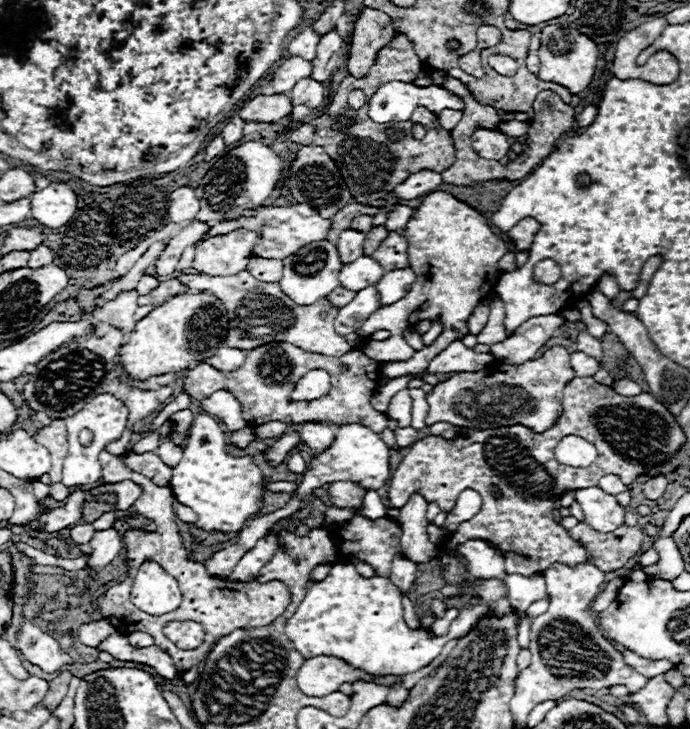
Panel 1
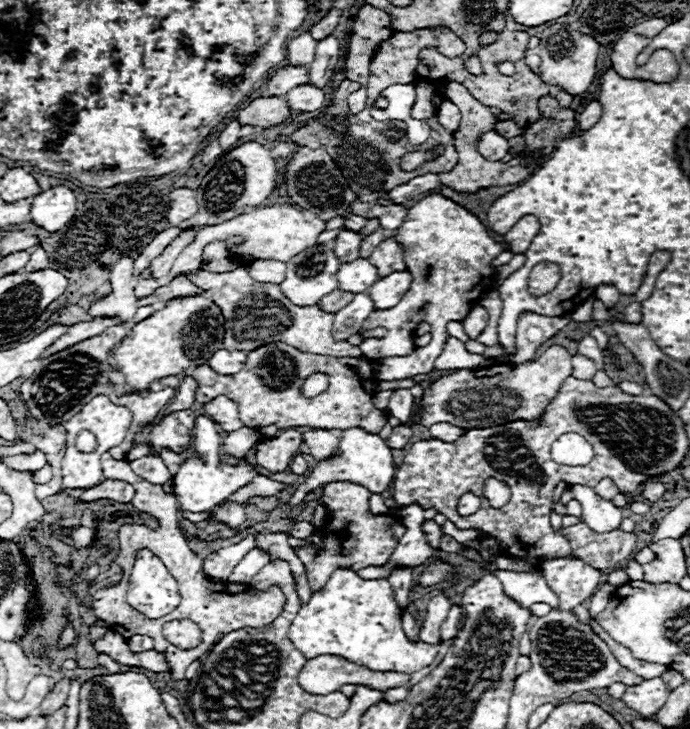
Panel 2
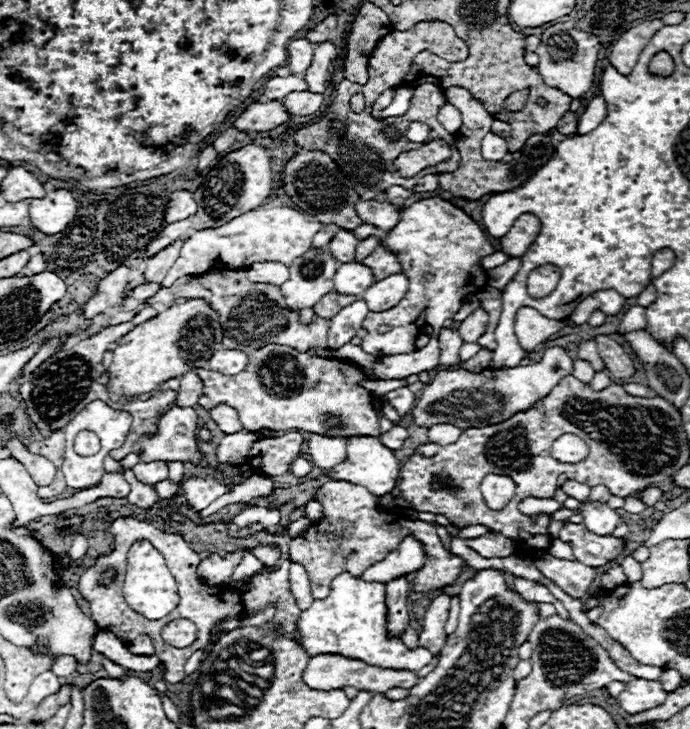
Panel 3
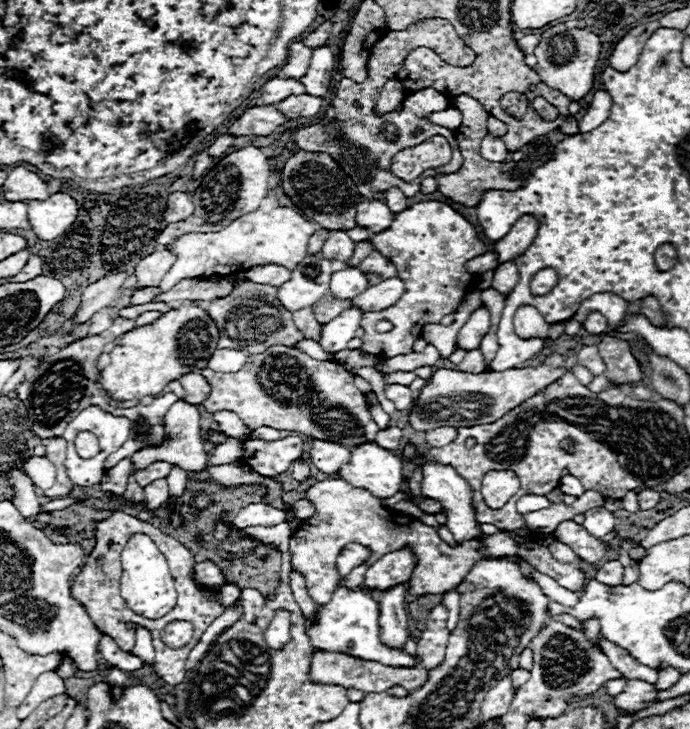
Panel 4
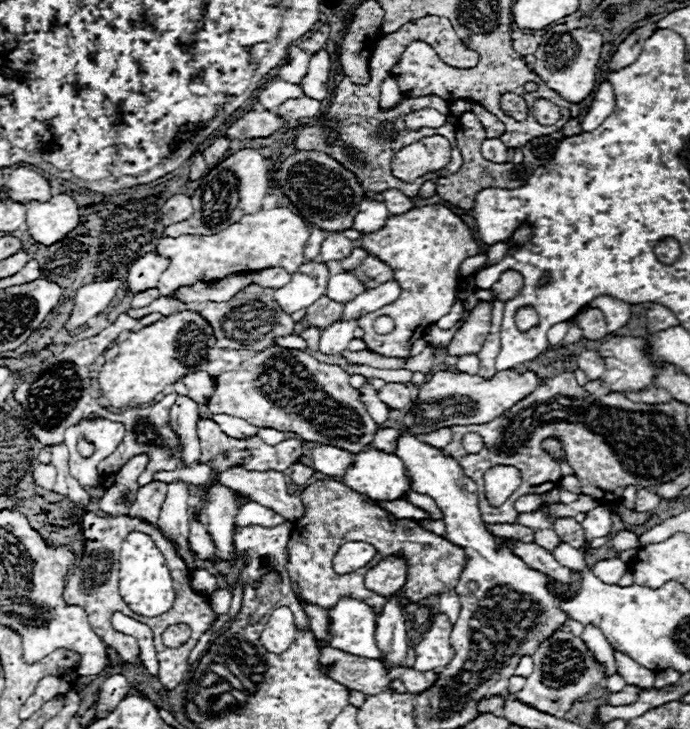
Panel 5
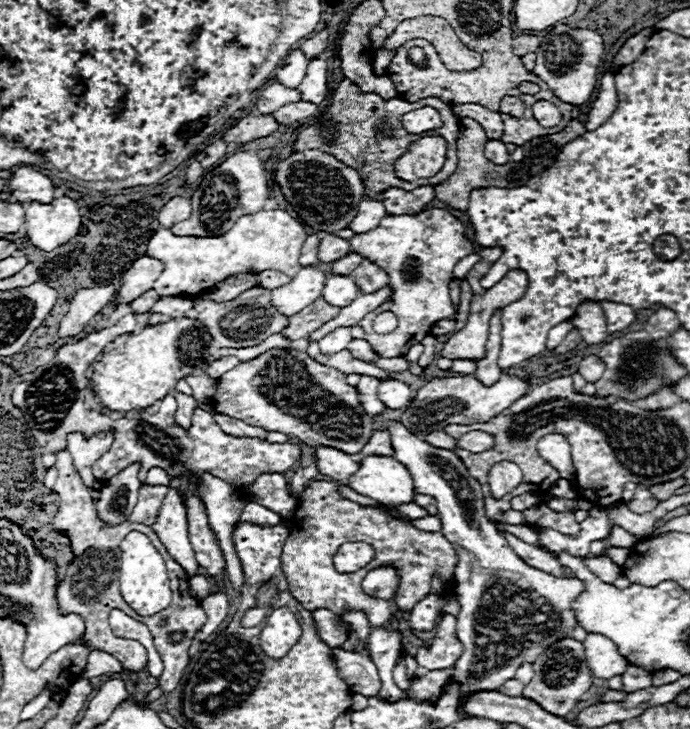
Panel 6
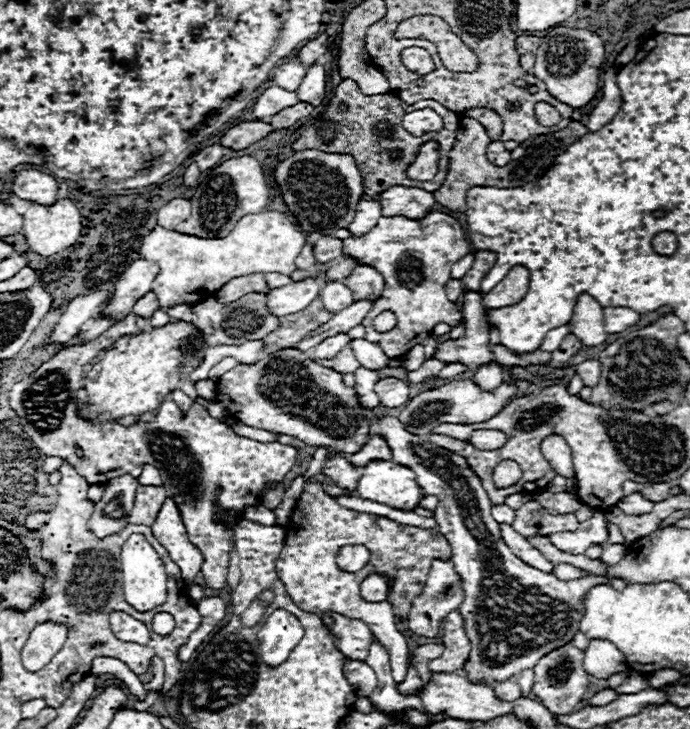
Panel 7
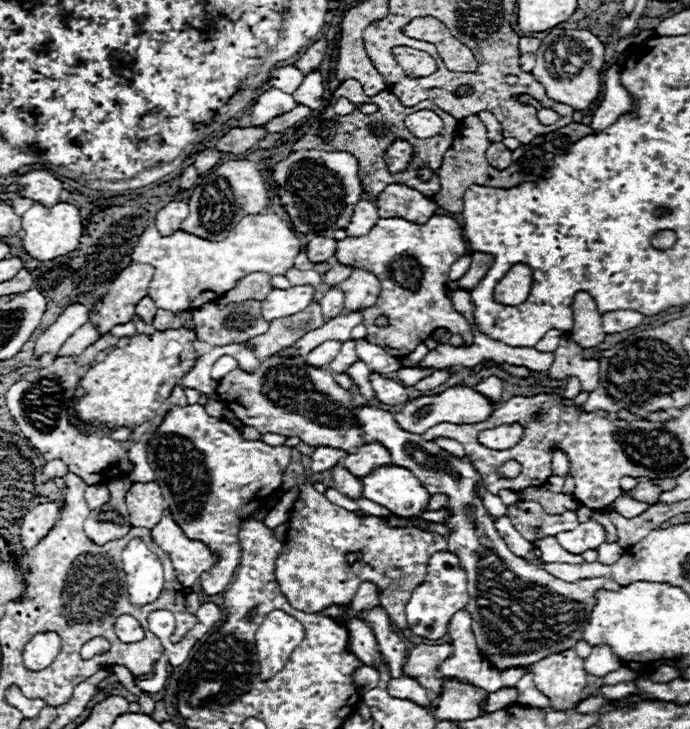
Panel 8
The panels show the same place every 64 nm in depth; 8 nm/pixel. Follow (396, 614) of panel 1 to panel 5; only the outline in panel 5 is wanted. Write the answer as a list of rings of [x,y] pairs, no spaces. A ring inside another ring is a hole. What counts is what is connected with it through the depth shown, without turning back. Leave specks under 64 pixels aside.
[[[342,598],[340,604],[336,604],[336,608],[330,610],[330,644],[320,642],[322,646],[332,646],[332,648],[342,648],[344,652],[354,652],[356,656],[370,656],[370,658],[378,658],[378,648],[374,644],[374,626],[376,626],[376,618],[372,608],[368,608],[362,602],[350,600],[350,598]]]

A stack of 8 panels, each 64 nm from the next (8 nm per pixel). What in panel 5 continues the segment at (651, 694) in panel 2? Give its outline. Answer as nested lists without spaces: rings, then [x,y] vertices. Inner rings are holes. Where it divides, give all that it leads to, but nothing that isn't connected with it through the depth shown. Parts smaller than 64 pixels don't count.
[[[626,686],[624,690],[610,694],[608,702],[610,702],[610,704],[630,704],[630,702],[634,702],[634,698],[638,696],[638,692],[640,692],[640,690],[642,690],[642,688],[636,688],[636,686]]]

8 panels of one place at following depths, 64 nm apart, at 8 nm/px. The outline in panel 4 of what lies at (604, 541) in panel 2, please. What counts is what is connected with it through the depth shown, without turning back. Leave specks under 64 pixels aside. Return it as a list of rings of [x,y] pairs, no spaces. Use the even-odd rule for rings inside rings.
[[[574,520],[560,522],[558,528],[554,530],[554,536],[556,536],[556,540],[562,540],[564,544],[570,544],[570,548],[574,548],[574,552],[578,552],[578,556],[586,562],[598,562],[604,556],[604,552],[608,550],[604,542],[590,536]]]

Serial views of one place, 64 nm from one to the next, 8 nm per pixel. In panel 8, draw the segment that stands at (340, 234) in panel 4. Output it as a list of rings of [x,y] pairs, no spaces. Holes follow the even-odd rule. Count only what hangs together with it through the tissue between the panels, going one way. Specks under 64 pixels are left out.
[[[316,236],[312,238],[306,246],[306,254],[312,262],[326,262],[328,258],[334,256],[336,252],[336,240],[334,238],[322,238],[322,236]]]

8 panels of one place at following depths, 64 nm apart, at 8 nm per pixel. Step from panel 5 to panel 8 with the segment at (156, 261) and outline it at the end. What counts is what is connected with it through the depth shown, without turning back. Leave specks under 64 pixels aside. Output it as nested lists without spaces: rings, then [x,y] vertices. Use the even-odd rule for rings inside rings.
[[[132,264],[114,278],[108,292],[90,310],[90,322],[96,324],[100,336],[118,324],[138,320],[136,304],[146,296],[152,276],[154,268],[150,264]]]

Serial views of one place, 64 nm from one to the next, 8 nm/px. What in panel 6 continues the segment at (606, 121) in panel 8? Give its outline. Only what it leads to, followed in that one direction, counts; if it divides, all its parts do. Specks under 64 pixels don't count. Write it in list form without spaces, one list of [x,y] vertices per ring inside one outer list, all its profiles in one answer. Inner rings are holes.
[[[606,72],[600,78],[600,90],[598,90],[598,98],[594,100],[592,110],[588,112],[588,120],[586,120],[586,130],[596,130],[600,128],[618,108],[618,92],[616,92],[616,84],[614,84],[614,74]]]

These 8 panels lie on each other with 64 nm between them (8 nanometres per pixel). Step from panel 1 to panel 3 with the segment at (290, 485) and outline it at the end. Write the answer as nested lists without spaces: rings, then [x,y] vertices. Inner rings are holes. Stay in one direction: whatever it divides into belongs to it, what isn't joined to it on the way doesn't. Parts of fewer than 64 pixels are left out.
[[[254,474],[252,478],[248,478],[244,484],[236,486],[230,494],[220,496],[218,500],[214,500],[206,510],[200,512],[200,518],[208,518],[210,514],[218,512],[220,508],[228,506],[228,504],[236,504],[236,502],[248,502],[254,496],[266,496],[270,494],[270,490],[274,490],[274,482],[268,476],[262,474]]]

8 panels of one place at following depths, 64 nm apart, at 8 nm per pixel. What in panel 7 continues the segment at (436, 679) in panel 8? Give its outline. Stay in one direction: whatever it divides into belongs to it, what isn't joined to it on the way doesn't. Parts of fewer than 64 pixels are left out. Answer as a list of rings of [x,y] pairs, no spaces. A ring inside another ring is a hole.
[[[424,644],[424,646],[418,646],[414,652],[412,652],[412,658],[410,658],[410,664],[418,670],[418,676],[422,678],[422,682],[430,682],[432,678],[432,670],[428,668],[430,660],[442,656],[444,652],[444,646],[442,644]]]

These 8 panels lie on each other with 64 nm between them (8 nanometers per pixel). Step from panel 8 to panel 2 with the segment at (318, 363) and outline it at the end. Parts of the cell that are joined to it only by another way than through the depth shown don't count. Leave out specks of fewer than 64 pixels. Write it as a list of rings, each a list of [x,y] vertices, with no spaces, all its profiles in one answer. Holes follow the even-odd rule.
[[[368,292],[356,294],[354,300],[334,316],[334,340],[348,340],[352,334],[358,334],[362,330],[362,322],[370,316],[370,312],[374,312],[374,304],[370,302]]]

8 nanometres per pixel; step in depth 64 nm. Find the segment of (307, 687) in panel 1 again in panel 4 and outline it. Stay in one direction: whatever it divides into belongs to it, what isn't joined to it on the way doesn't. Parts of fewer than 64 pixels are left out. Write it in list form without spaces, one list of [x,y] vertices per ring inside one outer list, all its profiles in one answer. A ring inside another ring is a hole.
[[[316,652],[314,654],[314,664],[310,666],[312,674],[310,678],[316,682],[330,682],[330,684],[338,684],[344,688],[356,688],[362,690],[364,694],[370,692],[384,692],[396,684],[404,686],[408,692],[420,688],[426,684],[428,680],[428,670],[422,668],[402,668],[402,666],[384,666],[372,660],[362,660],[362,658],[354,658],[342,652]]]

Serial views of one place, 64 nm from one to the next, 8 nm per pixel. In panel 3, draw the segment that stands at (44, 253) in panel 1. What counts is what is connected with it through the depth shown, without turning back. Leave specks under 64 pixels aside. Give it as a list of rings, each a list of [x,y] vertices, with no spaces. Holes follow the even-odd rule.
[[[34,254],[28,264],[22,268],[22,276],[34,276],[38,272],[44,272],[46,270],[46,262],[44,262],[44,256],[42,254]]]

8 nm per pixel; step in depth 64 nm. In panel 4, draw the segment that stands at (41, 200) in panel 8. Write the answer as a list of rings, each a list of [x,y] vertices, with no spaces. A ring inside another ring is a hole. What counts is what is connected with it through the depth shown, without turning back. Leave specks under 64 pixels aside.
[[[18,166],[8,174],[2,186],[2,192],[6,200],[22,200],[22,202],[24,200],[46,200],[50,196],[46,182],[38,174],[26,170],[24,166]]]

